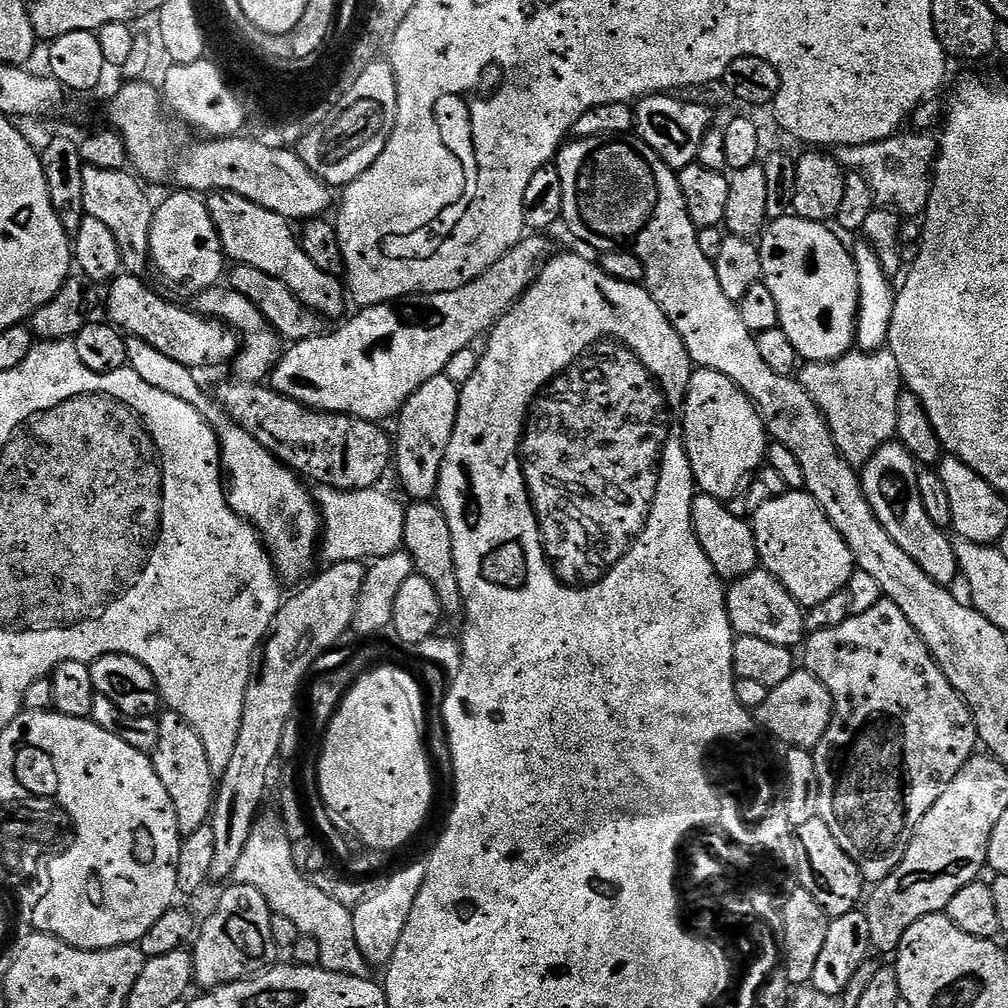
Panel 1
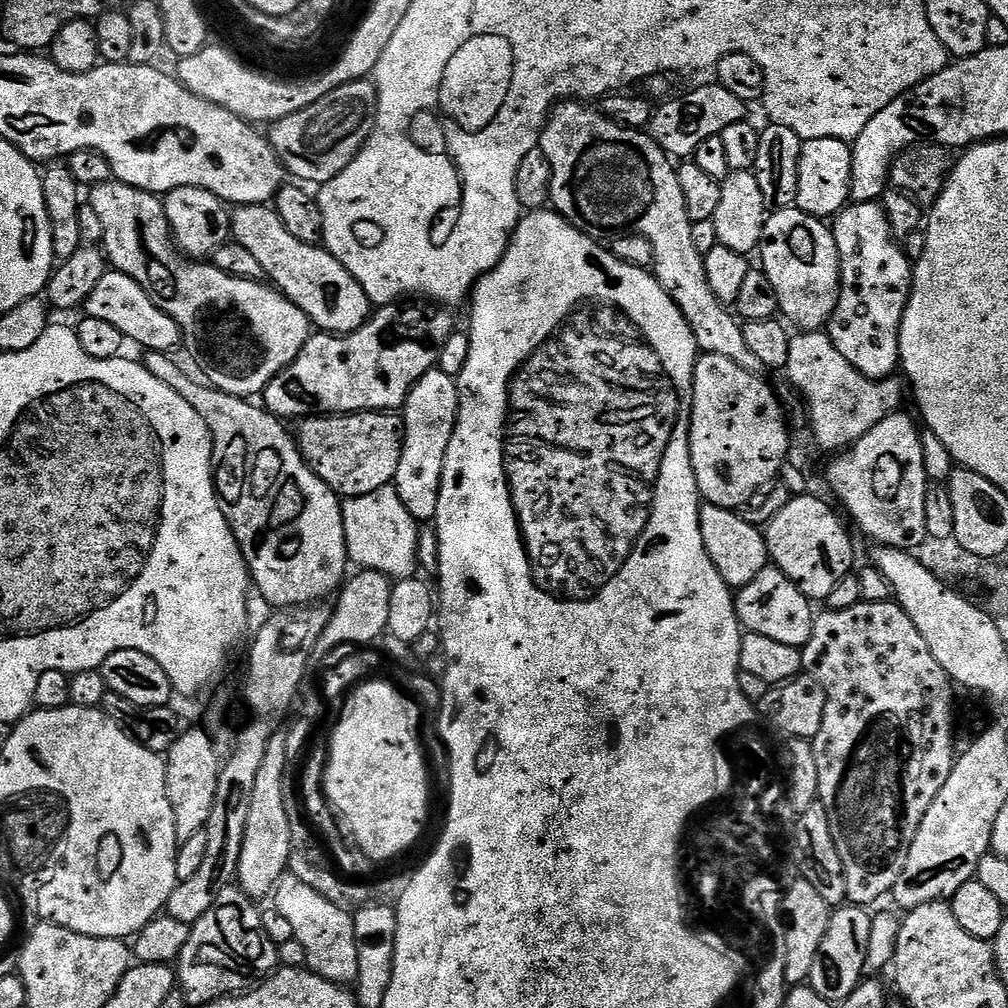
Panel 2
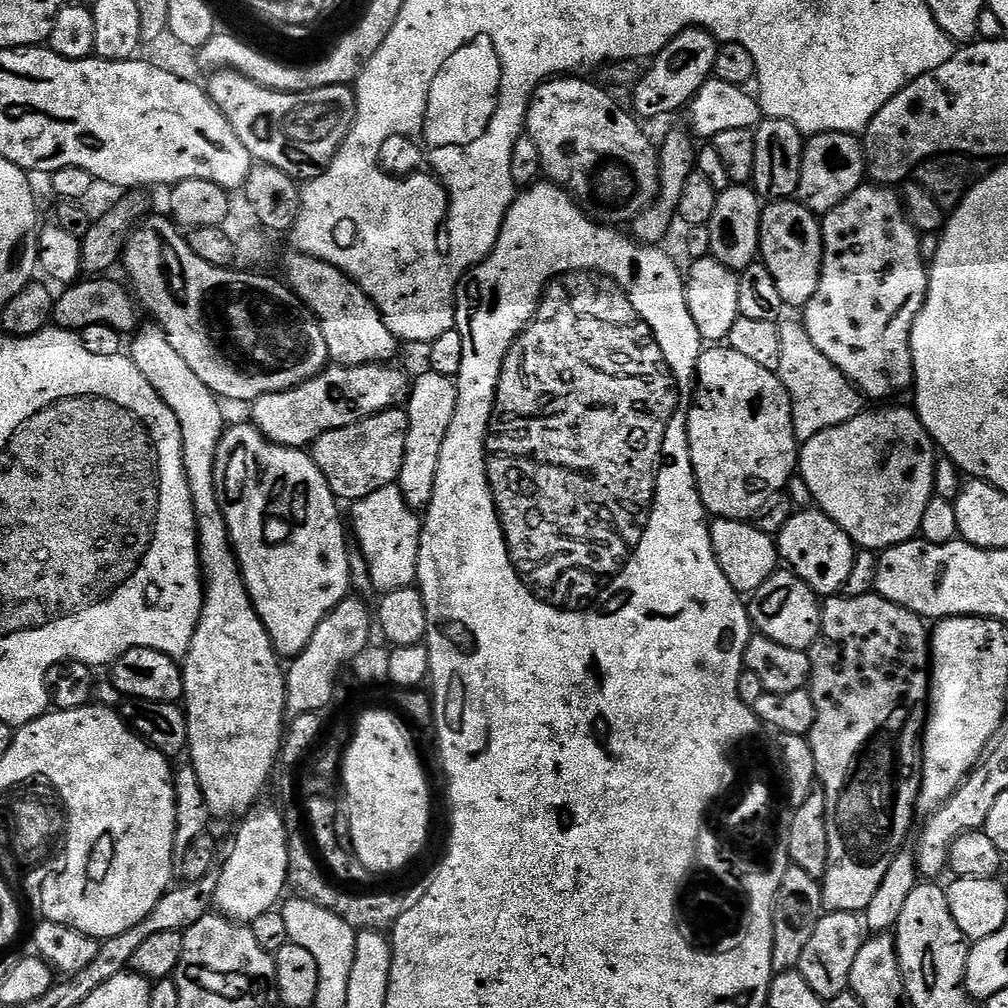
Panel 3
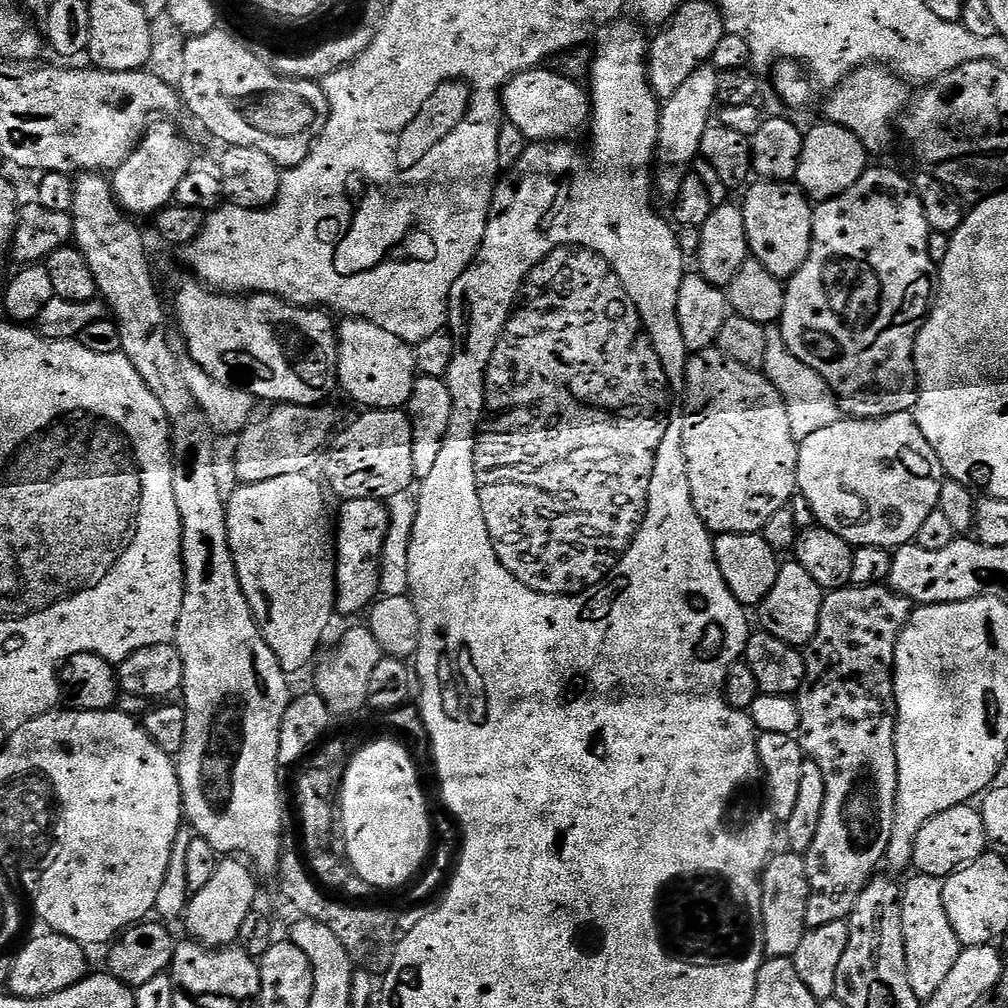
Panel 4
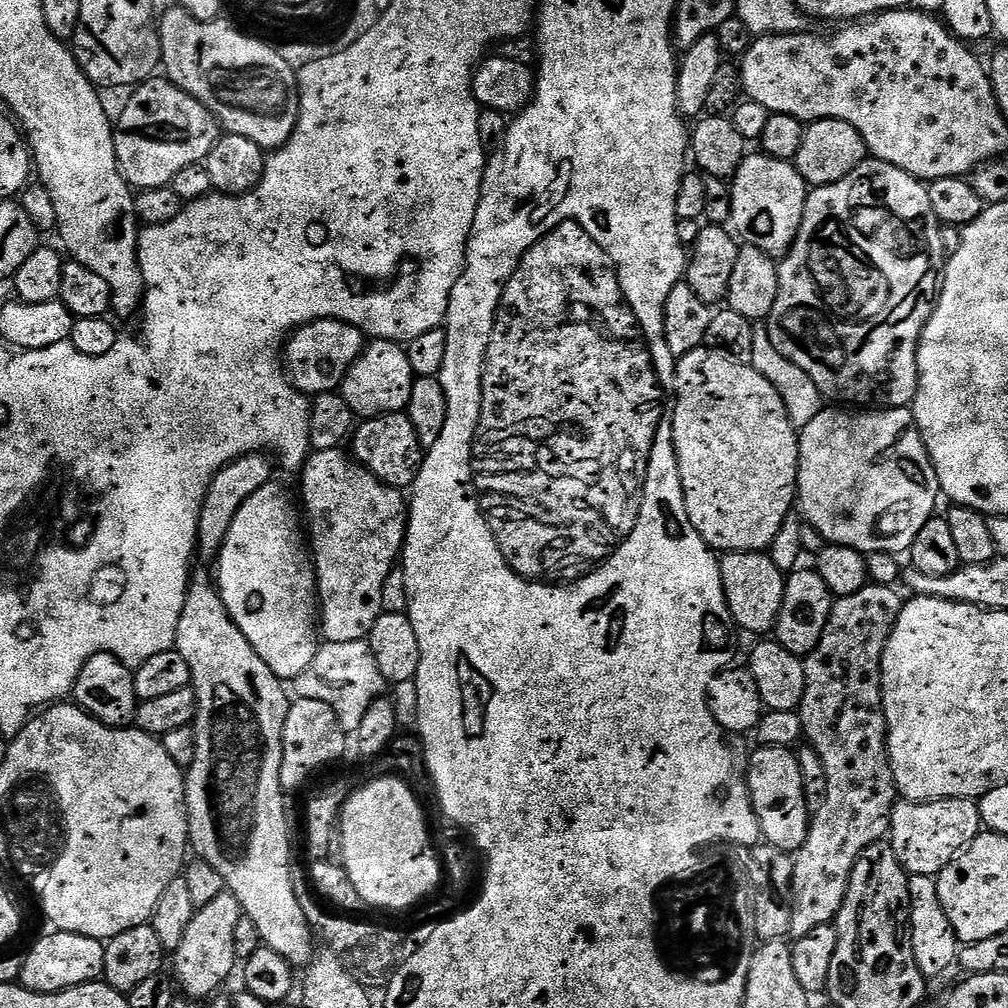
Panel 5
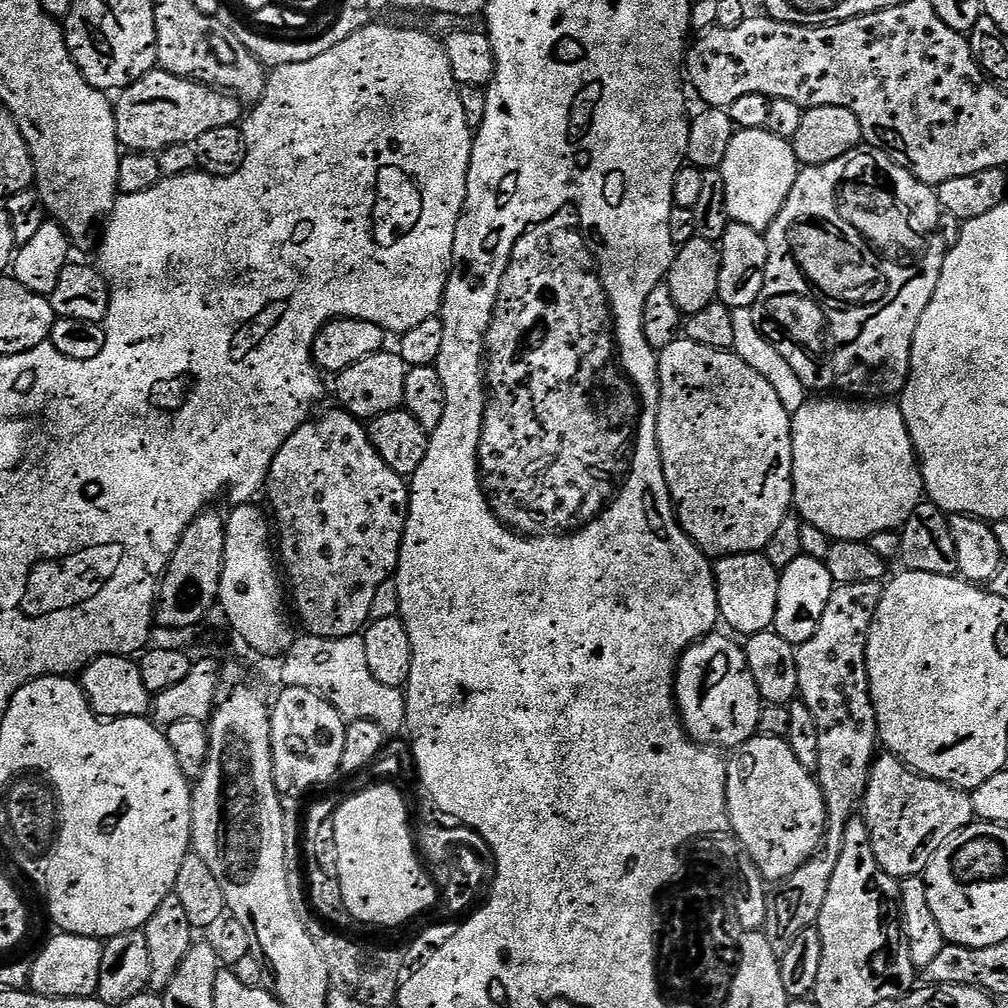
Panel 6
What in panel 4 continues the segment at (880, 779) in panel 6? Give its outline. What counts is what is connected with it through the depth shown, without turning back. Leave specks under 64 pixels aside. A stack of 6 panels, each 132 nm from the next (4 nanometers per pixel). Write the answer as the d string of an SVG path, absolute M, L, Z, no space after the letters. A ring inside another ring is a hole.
M971 803L954 806L940 816L929 821L913 842L912 863L917 873L947 878L964 865L977 860L989 851L990 841L986 834L986 826L980 817L979 807Z

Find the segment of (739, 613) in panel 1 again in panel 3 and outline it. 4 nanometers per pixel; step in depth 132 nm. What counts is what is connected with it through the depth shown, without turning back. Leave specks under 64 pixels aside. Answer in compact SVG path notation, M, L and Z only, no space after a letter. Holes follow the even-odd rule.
M777 570L765 584L756 591L754 599L748 604L748 615L752 617L753 629L759 635L770 638L774 642L782 642L782 646L790 646L794 650L808 652L820 636L821 597L802 578L798 578L791 570Z

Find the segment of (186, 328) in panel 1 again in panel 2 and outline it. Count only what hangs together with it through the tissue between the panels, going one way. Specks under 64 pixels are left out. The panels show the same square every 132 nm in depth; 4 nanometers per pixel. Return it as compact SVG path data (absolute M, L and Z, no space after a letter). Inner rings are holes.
M110 270L104 275L104 280L98 282L95 292L87 299L84 307L85 315L96 321L105 320L111 324L117 324L120 331L125 333L129 341L141 344L141 349L149 352L175 353L176 347L181 347L182 337L178 322L170 318L156 303L126 274Z

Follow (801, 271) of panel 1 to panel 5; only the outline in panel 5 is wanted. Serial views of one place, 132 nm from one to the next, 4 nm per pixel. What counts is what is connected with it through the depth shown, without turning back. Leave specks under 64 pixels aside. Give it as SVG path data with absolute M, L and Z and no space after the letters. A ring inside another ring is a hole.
M767 154L759 155L745 155L739 161L738 167L731 177L730 200L732 196L733 224L731 224L731 227L738 233L739 239L747 242L751 247L761 248L763 252L769 254L783 254L788 251L793 237L796 236L797 226L800 225L800 218L804 213L804 201L808 199L809 189L806 187L804 179L800 177L800 172L795 163L776 160Z

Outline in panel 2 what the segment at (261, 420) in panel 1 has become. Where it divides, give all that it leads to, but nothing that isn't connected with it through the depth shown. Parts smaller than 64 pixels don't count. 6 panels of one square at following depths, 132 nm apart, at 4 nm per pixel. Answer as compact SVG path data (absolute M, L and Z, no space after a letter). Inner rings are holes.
M349 412L342 416L314 416L305 419L300 426L300 433L295 433L294 440L302 458L312 473L322 478L322 482L326 482L326 486L330 486L330 490L337 496L351 498L374 494L374 490L382 490L382 486L395 481L404 445L404 426L399 415L387 412Z

